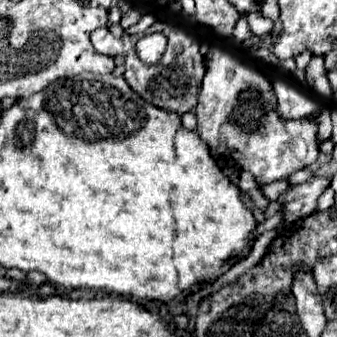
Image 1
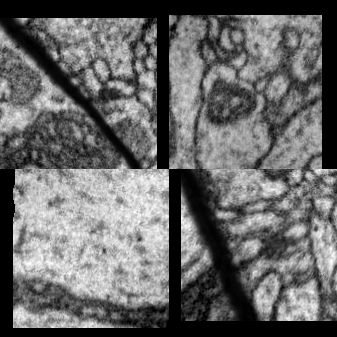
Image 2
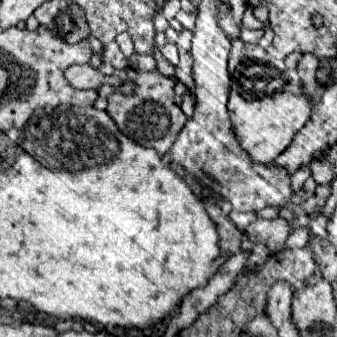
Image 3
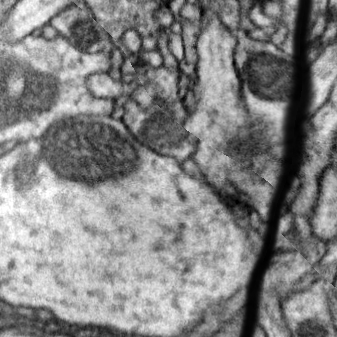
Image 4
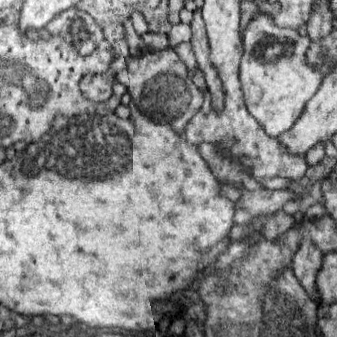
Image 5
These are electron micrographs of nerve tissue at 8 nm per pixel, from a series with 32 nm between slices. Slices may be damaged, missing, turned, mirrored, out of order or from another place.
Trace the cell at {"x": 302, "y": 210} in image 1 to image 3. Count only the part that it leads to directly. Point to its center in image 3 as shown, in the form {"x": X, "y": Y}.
{"x": 275, "y": 232}

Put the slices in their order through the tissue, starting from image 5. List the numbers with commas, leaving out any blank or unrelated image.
5, 2, 3, 4, 1

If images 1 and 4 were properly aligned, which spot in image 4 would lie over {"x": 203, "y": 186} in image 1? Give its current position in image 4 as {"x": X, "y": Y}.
{"x": 214, "y": 224}

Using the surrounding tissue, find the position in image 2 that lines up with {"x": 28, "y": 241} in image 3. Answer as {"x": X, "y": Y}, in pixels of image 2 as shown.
{"x": 58, "y": 221}

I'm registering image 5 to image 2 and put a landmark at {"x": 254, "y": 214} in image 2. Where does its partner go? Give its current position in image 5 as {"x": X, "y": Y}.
{"x": 282, "y": 189}

